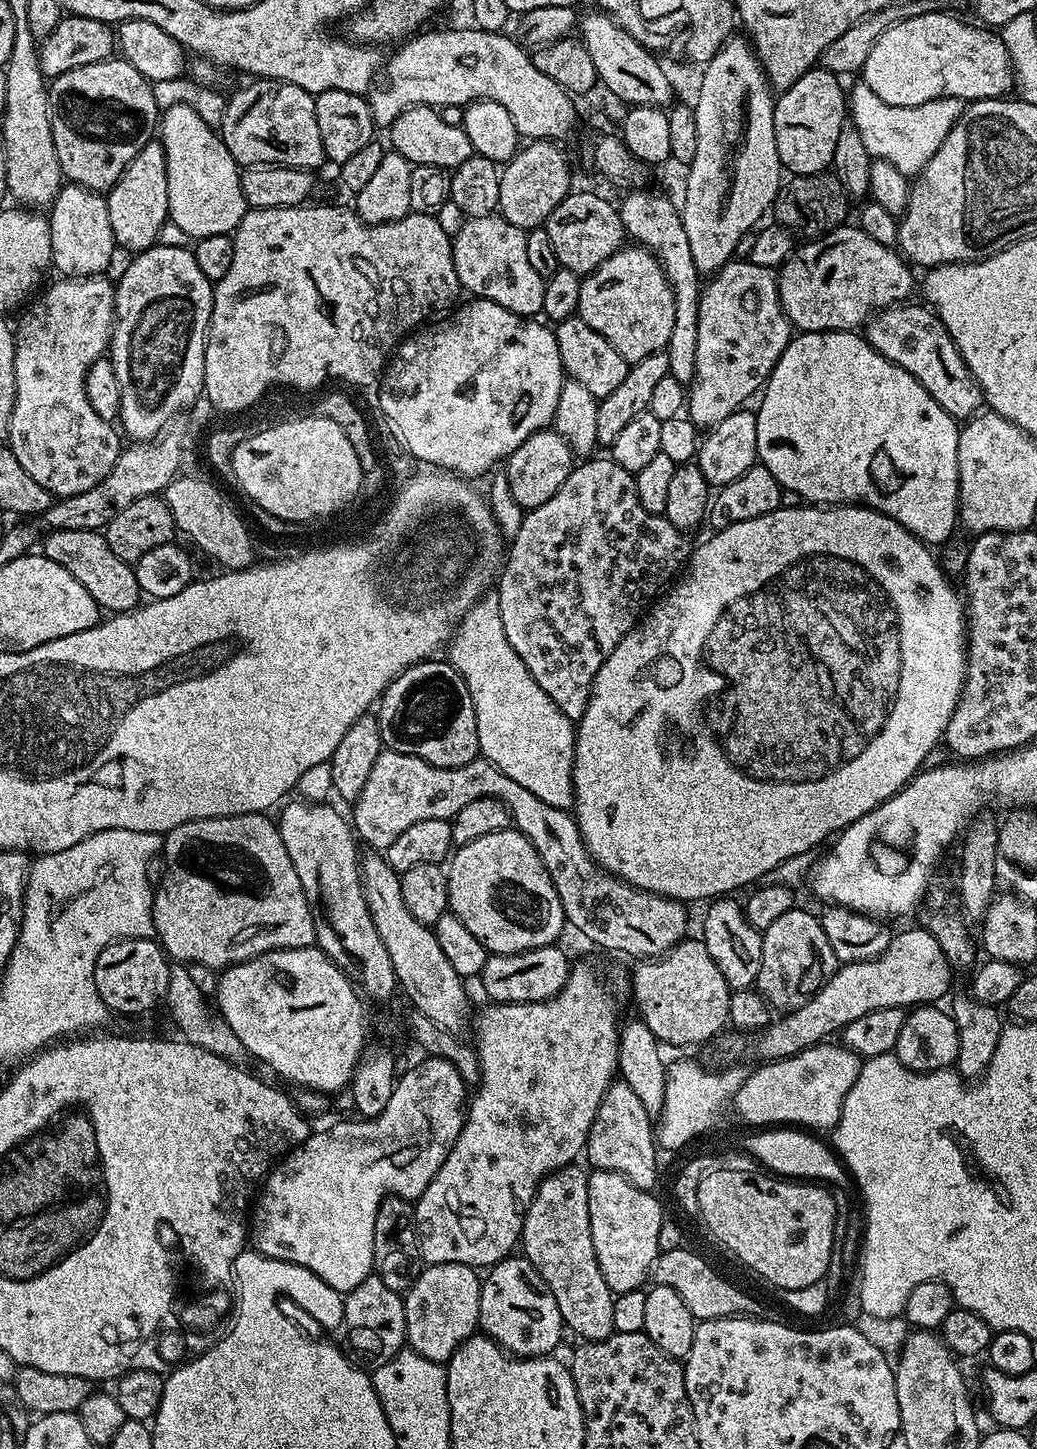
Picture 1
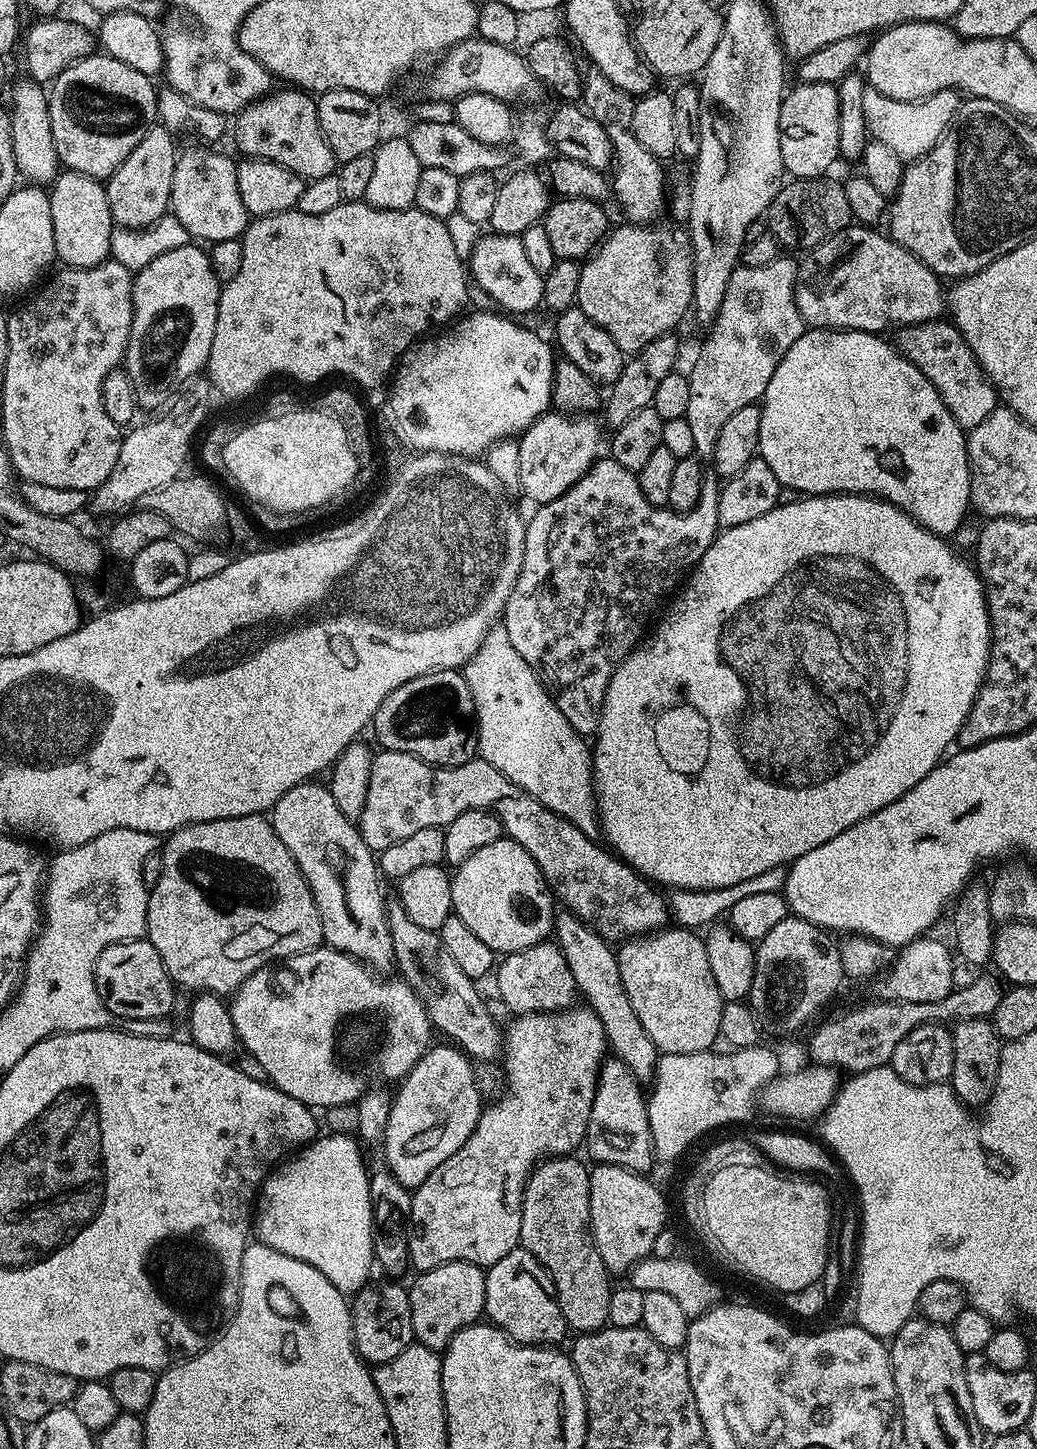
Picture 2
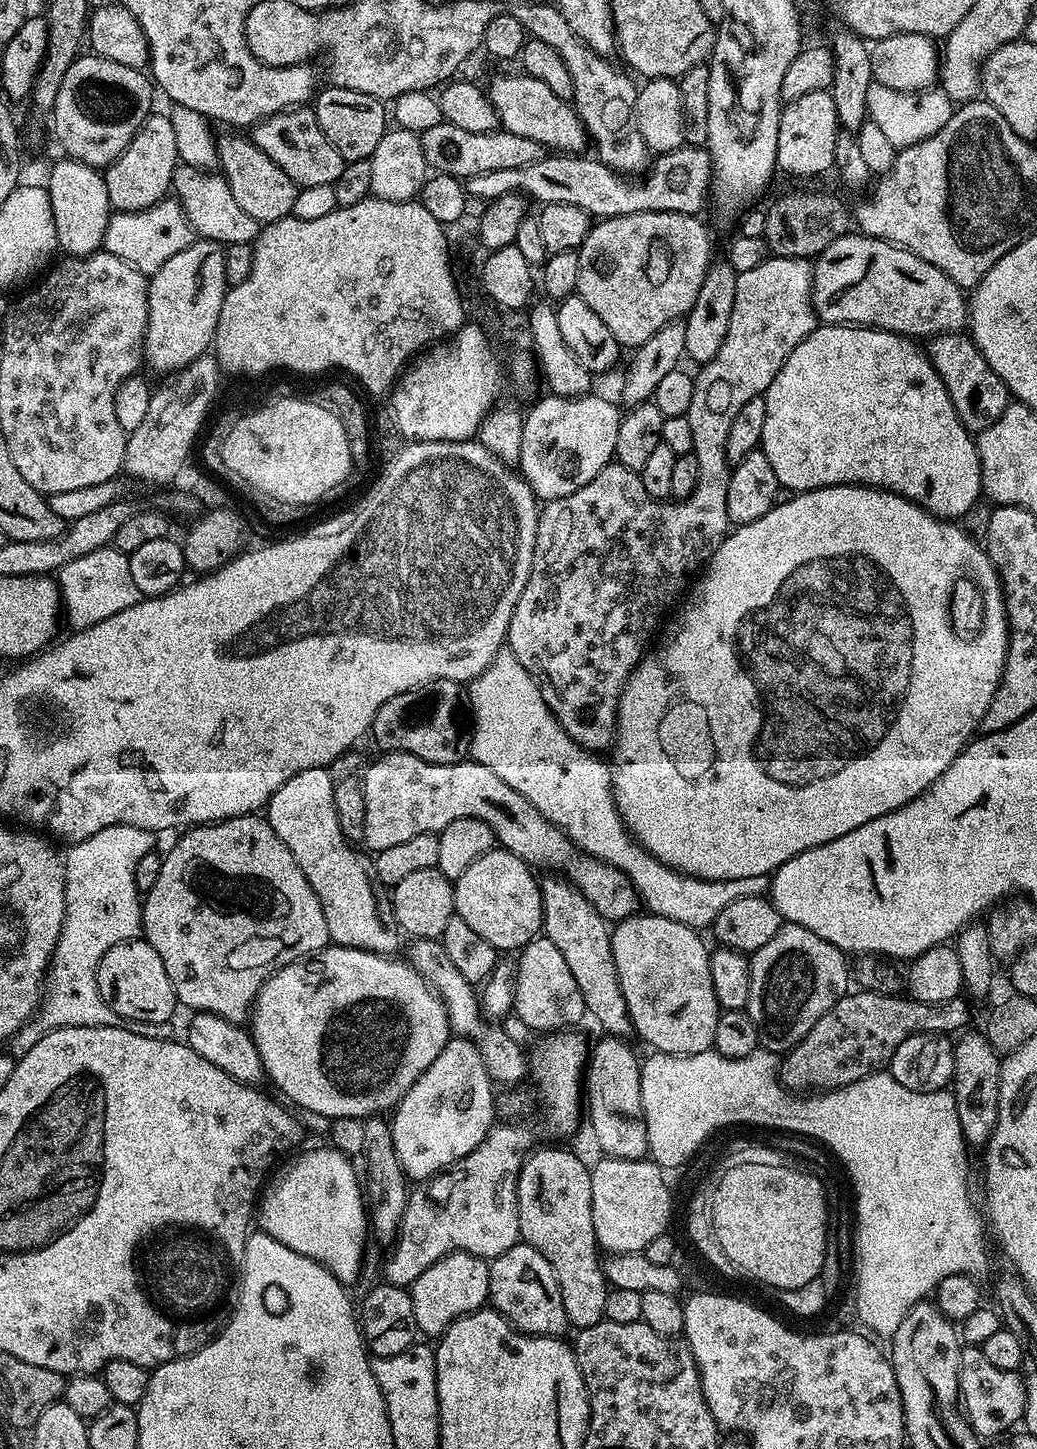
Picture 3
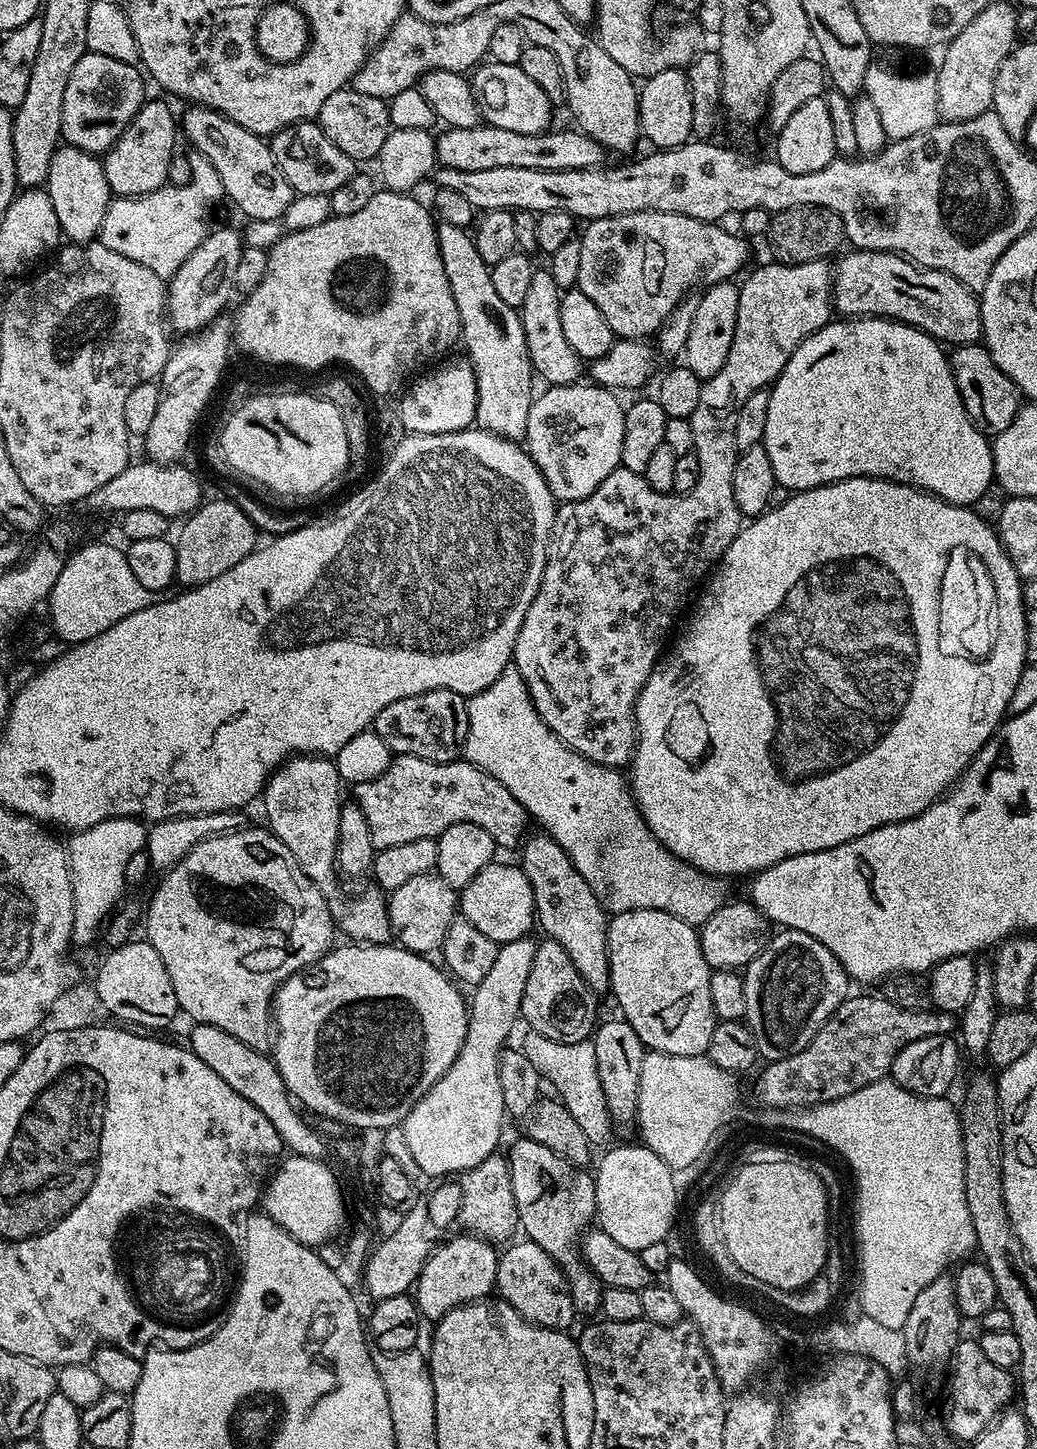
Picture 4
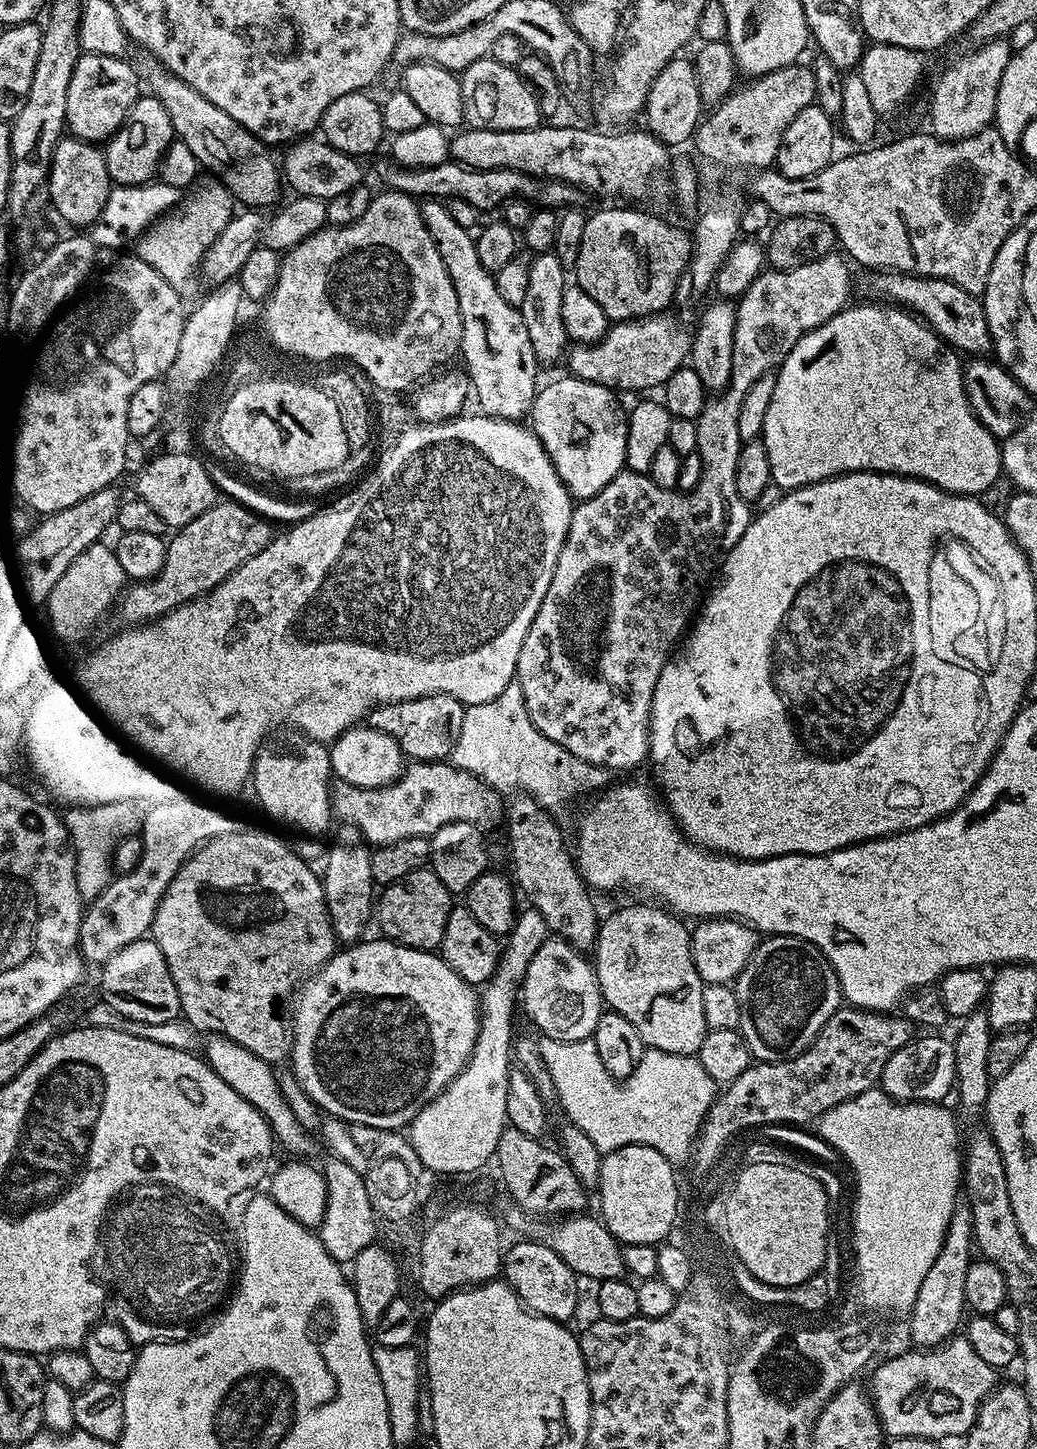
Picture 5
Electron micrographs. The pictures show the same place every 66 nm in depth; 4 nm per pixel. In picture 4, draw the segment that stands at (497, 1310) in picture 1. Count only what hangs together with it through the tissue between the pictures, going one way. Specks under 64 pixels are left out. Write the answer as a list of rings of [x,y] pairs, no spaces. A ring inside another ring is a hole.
[[[527,1238],[521,1241],[521,1244],[509,1243],[505,1247],[509,1248],[499,1253],[495,1286],[499,1299],[514,1306],[514,1310],[518,1310],[518,1314],[522,1314],[522,1318],[530,1324],[543,1328],[571,1329],[572,1319],[577,1319],[578,1313],[564,1271],[550,1254],[546,1254],[546,1250],[542,1250],[542,1246]]]

